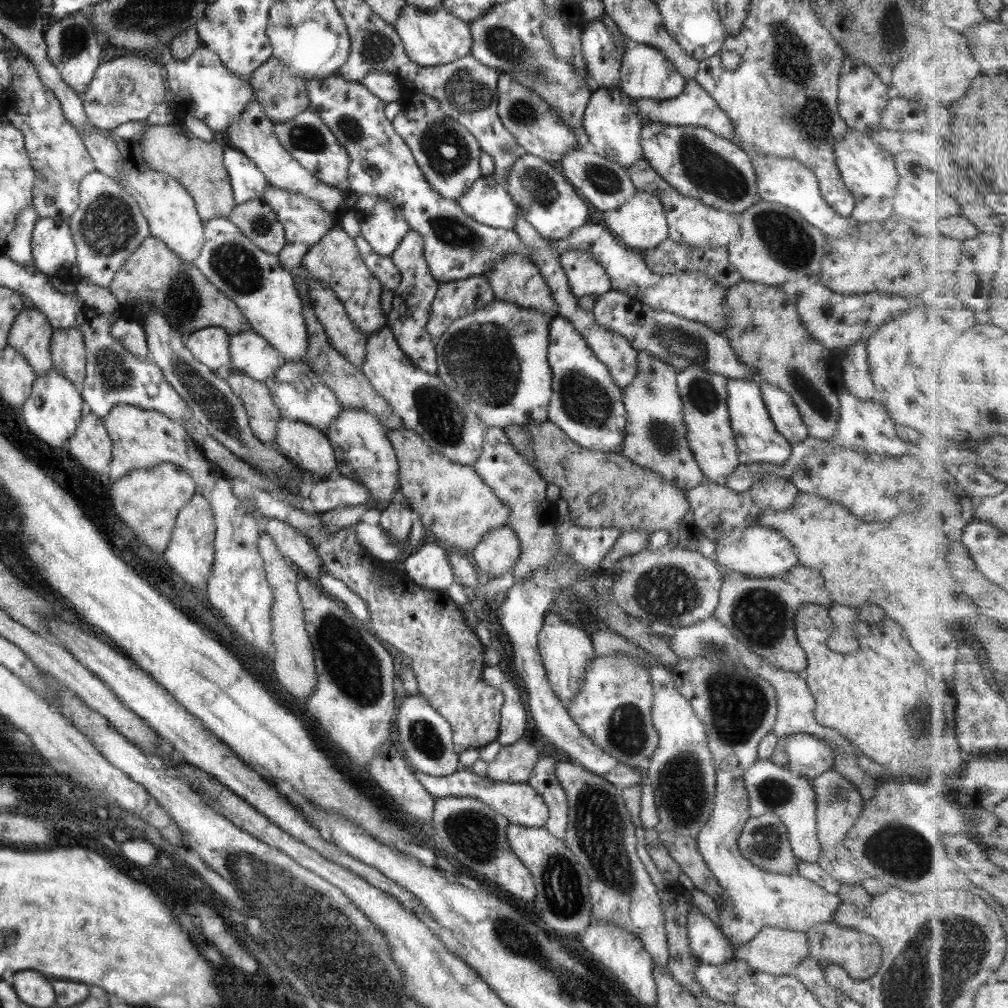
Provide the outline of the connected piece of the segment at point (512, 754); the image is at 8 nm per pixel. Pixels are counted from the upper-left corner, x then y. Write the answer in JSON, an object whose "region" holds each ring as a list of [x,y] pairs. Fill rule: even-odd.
{"region":[[[526,737],[512,745],[502,746],[496,759],[487,764],[487,776],[494,781],[527,783],[541,753]]]}

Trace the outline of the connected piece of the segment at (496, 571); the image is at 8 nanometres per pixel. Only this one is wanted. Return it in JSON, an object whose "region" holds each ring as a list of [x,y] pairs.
{"region":[[[510,526],[495,528],[478,543],[472,558],[480,568],[480,576],[493,580],[511,572],[521,555],[520,539]]]}

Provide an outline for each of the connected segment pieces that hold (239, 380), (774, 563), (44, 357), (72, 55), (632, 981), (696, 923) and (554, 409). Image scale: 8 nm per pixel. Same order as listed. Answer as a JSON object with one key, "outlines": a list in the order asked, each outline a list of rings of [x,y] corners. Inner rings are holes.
{"outlines":[[[[233,370],[227,383],[241,397],[253,434],[264,444],[274,446],[276,425],[281,416],[267,384],[250,379],[238,370]]],[[[759,524],[748,526],[738,533],[722,534],[715,541],[718,562],[731,572],[738,572],[752,578],[778,576],[799,564],[797,551],[789,540],[771,526]]],[[[24,308],[9,334],[9,346],[17,349],[32,365],[36,376],[46,376],[53,369],[51,338],[53,328],[40,311]]],[[[81,12],[48,22],[45,32],[48,60],[58,69],[64,82],[83,96],[88,92],[96,69],[100,66],[102,48],[96,39],[95,27]]],[[[607,922],[591,923],[582,938],[582,946],[592,954],[594,960],[604,964],[614,972],[614,976],[626,986],[630,996],[634,996],[644,1006],[657,1004],[657,986],[653,977],[653,962],[651,956],[643,948],[642,942],[631,932],[620,926],[613,926]]],[[[698,907],[687,912],[687,935],[692,954],[706,964],[718,966],[734,958],[729,939]]],[[[556,316],[549,326],[547,359],[552,370],[552,396],[548,409],[548,421],[563,430],[583,448],[602,452],[620,453],[625,439],[626,413],[624,391],[610,376],[606,364],[594,354],[586,339],[567,318]]]]}

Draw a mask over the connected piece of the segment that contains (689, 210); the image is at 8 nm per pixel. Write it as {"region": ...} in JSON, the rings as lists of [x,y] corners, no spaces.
{"region":[[[644,158],[637,160],[629,169],[629,177],[637,190],[643,190],[658,197],[662,203],[667,216],[667,225],[669,226],[670,240],[690,247],[709,247],[718,249],[728,247],[730,243],[739,238],[739,215],[726,212],[724,210],[714,209],[711,206],[702,204],[698,199],[690,198],[680,194],[675,188],[672,188]]]}

